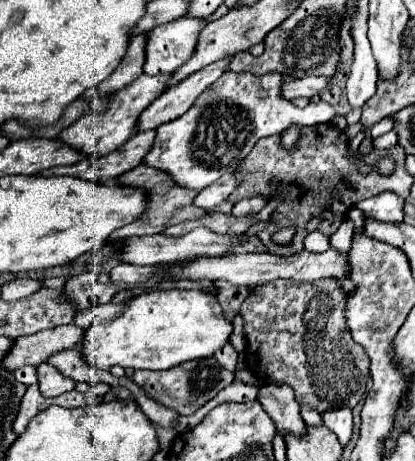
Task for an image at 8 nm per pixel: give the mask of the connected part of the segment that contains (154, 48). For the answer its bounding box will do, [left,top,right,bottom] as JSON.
[144,19,202,73]

